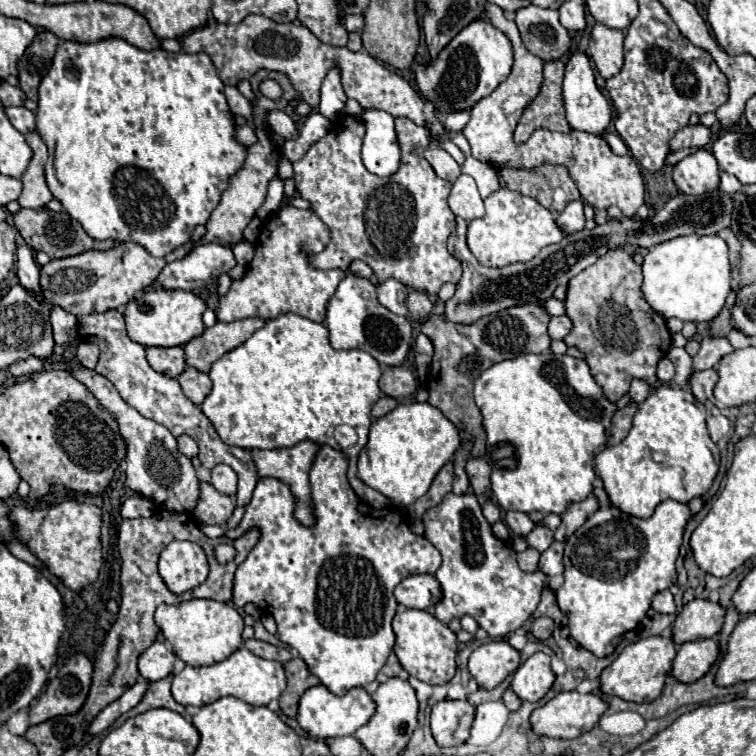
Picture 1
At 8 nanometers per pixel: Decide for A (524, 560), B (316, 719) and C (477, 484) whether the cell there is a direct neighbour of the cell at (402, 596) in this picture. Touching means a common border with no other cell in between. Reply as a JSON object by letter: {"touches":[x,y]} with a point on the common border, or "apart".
{"A":"apart","B":"apart","C":"apart"}

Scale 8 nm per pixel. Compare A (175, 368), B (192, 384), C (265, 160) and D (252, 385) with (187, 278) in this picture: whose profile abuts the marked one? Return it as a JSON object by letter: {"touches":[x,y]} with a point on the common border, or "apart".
{"A":"apart","B":"apart","C":{"touches":[216,243]},"D":"apart"}

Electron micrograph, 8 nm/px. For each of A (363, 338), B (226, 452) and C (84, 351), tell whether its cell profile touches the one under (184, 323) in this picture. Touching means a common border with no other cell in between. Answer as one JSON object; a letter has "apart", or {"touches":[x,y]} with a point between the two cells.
{"A":"apart","B":{"touches":[127,332]},"C":"apart"}

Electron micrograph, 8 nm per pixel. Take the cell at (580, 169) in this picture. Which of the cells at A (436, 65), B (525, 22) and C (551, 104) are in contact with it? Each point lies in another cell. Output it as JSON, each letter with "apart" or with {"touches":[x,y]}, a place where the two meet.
{"A":{"touches":[510,68]},"B":{"touches":[523,43]},"C":{"touches":[537,127]}}

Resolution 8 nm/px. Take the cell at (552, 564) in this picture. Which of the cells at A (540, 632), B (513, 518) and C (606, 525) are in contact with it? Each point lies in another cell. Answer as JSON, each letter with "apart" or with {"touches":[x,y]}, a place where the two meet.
{"A":"apart","B":"apart","C":{"touches":[562,558]}}

